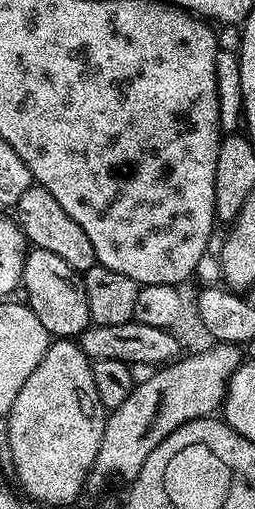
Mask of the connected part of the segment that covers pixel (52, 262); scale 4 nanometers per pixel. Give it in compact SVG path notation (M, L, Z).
M36 247L30 249L23 271L22 287L27 292L27 303L37 314L48 335L58 339L79 338L91 327L89 298L85 298L83 277L57 254Z

